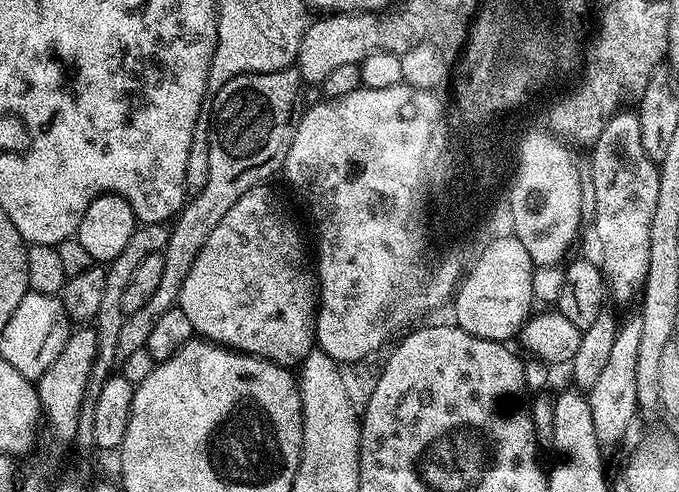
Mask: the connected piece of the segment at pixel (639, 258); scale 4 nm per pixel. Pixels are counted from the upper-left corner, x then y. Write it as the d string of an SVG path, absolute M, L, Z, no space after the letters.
M620 110L609 118L591 145L592 181L596 212L590 216L600 247L598 263L604 275L607 295L616 304L628 304L644 291L646 270L650 270L650 221L658 203L657 161L651 160L642 146L640 117L635 111Z

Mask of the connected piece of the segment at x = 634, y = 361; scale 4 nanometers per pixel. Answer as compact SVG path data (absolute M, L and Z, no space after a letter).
M632 314L628 321L619 325L614 346L608 355L606 367L594 386L587 389L590 418L593 419L594 434L601 446L616 444L624 436L624 431L632 424L638 409L638 338L642 338L642 322L639 315Z

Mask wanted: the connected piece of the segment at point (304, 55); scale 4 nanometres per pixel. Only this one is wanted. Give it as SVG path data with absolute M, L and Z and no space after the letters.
M374 12L359 14L324 14L313 19L300 43L294 65L305 85L320 86L338 66L346 63L359 65L375 52L383 52L389 47L392 32L383 15Z

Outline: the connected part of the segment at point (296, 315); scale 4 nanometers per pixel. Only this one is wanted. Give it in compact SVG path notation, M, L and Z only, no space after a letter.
M257 186L246 194L242 194L230 206L230 210L226 210L226 214L223 215L218 224L210 230L210 236L200 247L200 252L197 253L189 272L181 282L178 306L182 310L182 314L186 314L186 318L190 318L190 326L197 337L219 344L222 348L229 348L234 352L245 352L247 356L260 356L263 360L272 360L275 364L285 366L298 366L306 358L306 354L312 351L314 332L310 327L310 321L318 308L318 288L314 283L314 272L313 269L312 272L308 269L308 260L304 257L304 240L300 237L295 222L288 217L283 202L268 189L268 186Z

